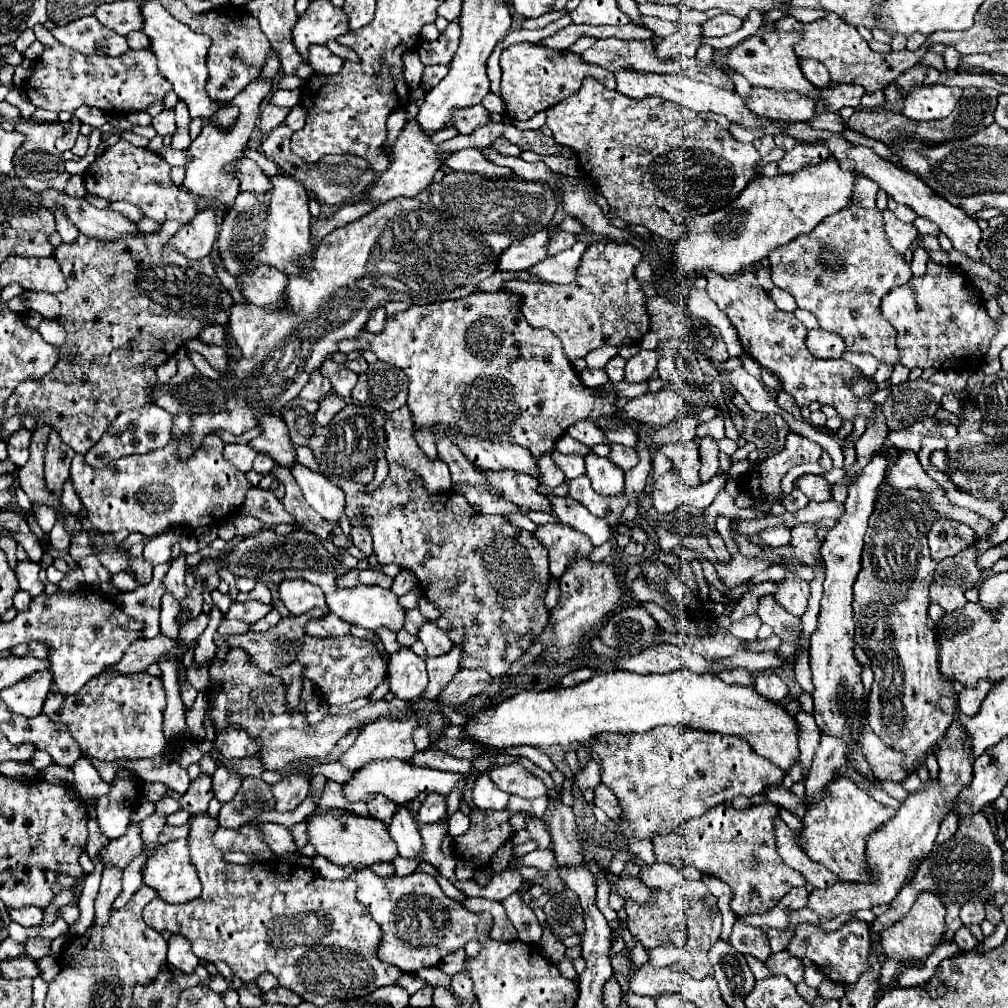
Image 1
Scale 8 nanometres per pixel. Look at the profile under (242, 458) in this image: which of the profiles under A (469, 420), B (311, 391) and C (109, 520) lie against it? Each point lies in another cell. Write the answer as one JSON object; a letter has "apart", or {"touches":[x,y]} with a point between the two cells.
{"A":"apart","B":"apart","C":{"touches":[231,462]}}

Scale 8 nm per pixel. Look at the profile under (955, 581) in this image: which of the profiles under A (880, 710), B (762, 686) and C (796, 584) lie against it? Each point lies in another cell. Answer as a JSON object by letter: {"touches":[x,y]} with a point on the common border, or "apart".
{"A":{"touches":[930,583]},"B":"apart","C":"apart"}

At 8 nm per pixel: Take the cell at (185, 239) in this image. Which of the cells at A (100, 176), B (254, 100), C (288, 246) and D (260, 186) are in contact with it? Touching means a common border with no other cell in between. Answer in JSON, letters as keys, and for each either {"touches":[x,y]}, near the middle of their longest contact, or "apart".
{"A":{"touches":[192,219]},"B":{"touches":[210,206]},"C":{"touches":[216,237]},"D":"apart"}

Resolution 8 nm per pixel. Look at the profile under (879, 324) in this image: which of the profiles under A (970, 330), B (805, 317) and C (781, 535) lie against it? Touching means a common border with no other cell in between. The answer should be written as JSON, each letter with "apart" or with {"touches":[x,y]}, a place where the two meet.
{"A":{"touches":[888,320]},"B":{"touches":[812,314]},"C":"apart"}

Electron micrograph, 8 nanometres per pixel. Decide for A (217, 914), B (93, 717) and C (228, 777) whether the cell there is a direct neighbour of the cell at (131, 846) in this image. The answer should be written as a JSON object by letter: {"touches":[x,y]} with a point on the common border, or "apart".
{"A":"apart","B":"apart","C":"apart"}

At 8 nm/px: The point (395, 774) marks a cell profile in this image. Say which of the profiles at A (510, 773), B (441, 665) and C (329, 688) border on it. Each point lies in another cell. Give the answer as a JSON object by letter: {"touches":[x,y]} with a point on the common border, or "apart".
{"A":"apart","B":"apart","C":"apart"}

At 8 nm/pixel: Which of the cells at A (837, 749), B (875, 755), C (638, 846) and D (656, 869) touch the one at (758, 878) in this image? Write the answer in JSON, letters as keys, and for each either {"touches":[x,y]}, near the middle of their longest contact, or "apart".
{"A":"apart","B":"apart","C":{"touches":[653,850]},"D":{"touches":[670,864]}}

